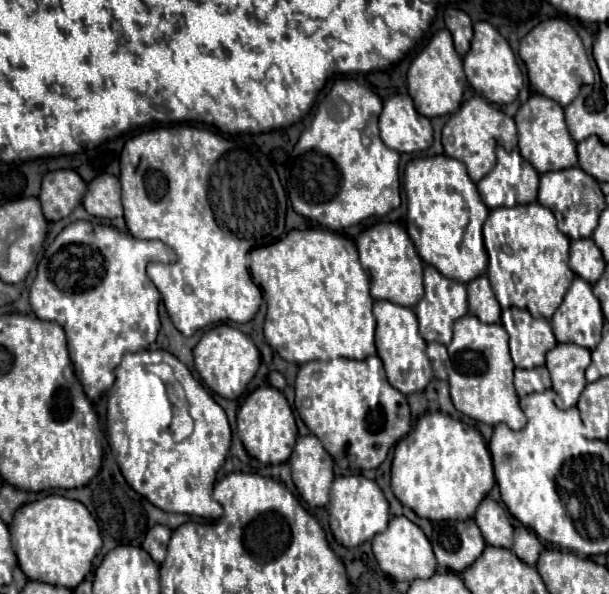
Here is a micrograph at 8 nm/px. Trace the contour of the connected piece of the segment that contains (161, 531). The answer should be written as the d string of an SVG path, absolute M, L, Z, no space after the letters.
M156 524L156 528L150 528L146 532L146 538L142 542L142 548L154 558L154 562L162 562L164 556L166 556L166 544L170 540L170 534L172 530L168 526L162 526L162 524Z

